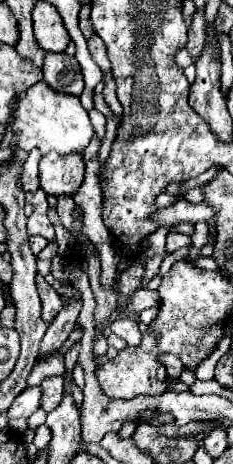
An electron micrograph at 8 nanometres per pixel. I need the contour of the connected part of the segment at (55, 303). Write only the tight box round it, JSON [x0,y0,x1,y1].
[35,276,61,324]

